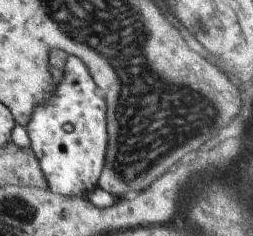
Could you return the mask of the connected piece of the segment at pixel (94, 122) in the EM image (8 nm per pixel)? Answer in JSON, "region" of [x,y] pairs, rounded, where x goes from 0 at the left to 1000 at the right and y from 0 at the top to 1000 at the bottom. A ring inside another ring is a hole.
{"region":[[[261,233],[241,309],[233,347],[206,356],[198,419],[126,458],[103,525],[115,627],[146,674],[186,801],[245,835],[344,835],[383,797],[415,686],[419,432],[308,246]]]}

